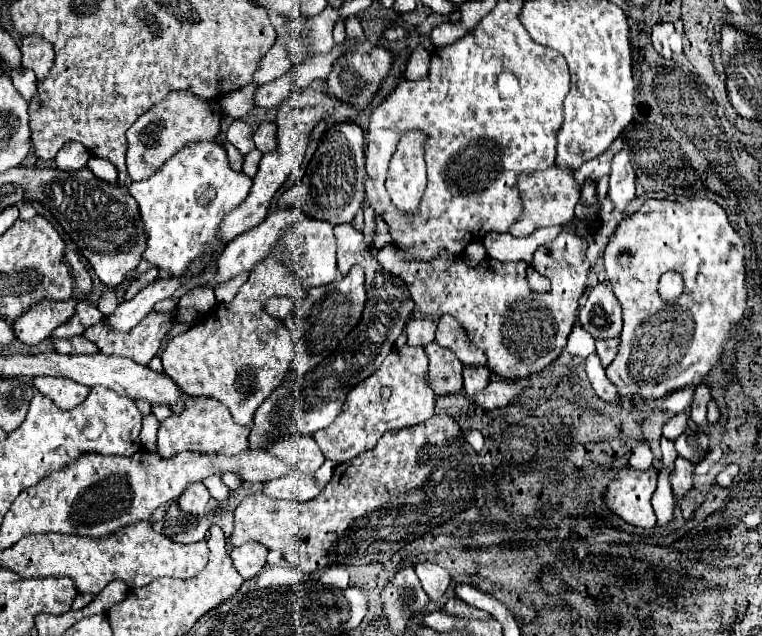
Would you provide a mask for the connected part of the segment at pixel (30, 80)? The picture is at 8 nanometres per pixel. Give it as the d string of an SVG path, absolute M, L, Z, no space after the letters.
M10 71L10 77L12 77L12 83L14 83L14 87L18 89L18 93L26 99L26 101L30 101L30 99L34 99L34 95L38 93L36 89L36 75L32 73L32 71L22 71L22 75L12 75L14 71Z

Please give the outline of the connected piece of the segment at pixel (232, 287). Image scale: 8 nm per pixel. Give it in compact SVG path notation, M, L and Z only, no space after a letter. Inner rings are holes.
M236 275L234 279L228 279L226 283L218 283L218 287L214 287L214 295L216 299L222 301L230 301L234 299L234 295L238 293L238 287L248 279L248 275Z

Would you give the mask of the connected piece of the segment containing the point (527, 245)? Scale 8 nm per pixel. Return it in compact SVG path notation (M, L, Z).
M548 227L548 229L538 229L534 235L528 235L524 239L518 239L510 233L490 233L486 239L482 239L488 257L498 259L498 261L528 261L538 245L544 245L552 241L558 235L558 227Z

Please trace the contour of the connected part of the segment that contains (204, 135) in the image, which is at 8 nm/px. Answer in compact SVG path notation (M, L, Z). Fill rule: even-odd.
M170 91L160 103L146 111L126 131L128 153L126 165L132 181L142 181L154 175L172 155L192 141L214 141L220 131L220 115L212 109L210 101L192 95L190 91Z

